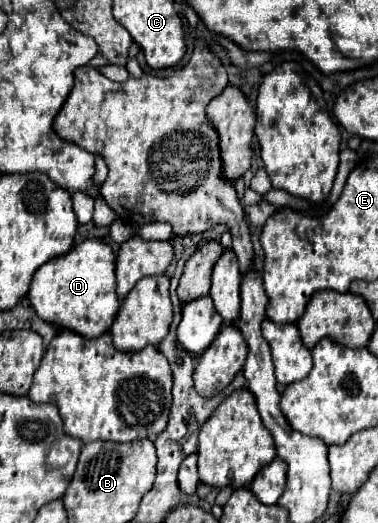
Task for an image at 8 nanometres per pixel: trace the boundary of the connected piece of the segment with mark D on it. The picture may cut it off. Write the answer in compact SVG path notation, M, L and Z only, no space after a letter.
M101 238L83 240L65 256L45 262L35 272L29 288L29 300L33 310L51 324L61 324L85 338L105 334L119 310L119 298L115 292L115 252Z

